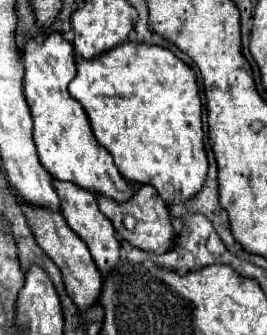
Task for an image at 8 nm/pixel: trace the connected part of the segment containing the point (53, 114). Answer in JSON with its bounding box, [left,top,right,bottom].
[20,33,132,203]

